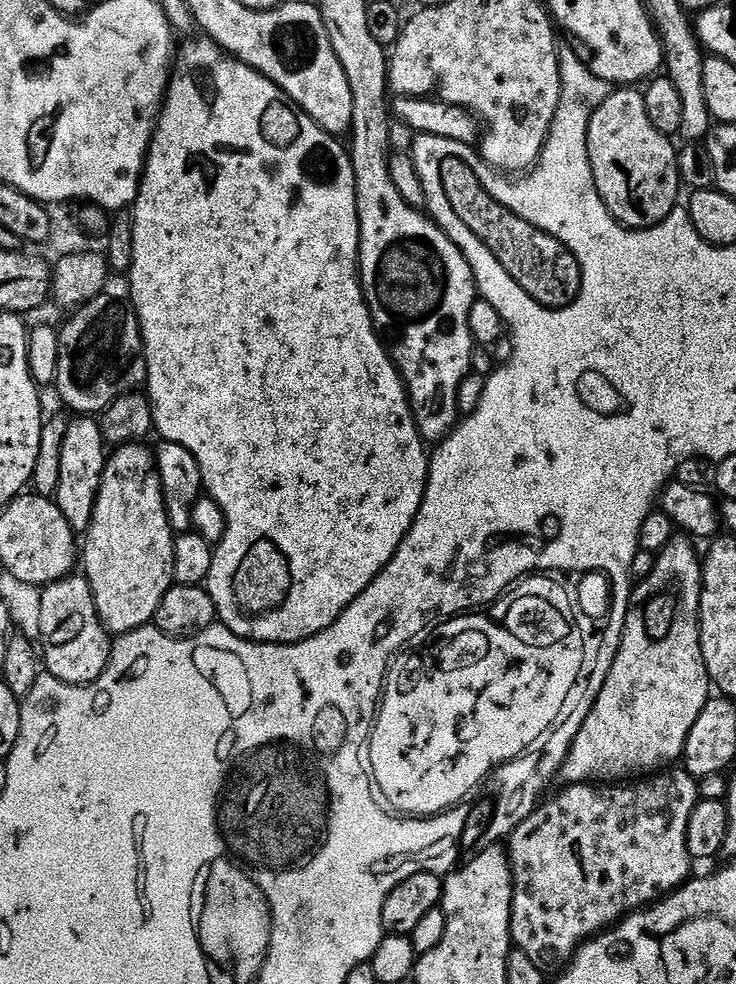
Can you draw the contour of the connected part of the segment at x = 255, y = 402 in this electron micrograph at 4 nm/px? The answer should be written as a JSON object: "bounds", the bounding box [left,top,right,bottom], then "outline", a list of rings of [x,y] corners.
{"bounds":[130,38,430,644],"outline":[[[209,38],[198,39],[185,39],[183,41],[185,44],[175,49],[172,74],[168,77],[168,91],[164,93],[156,118],[156,129],[152,132],[152,141],[148,147],[148,159],[144,162],[144,174],[140,177],[140,192],[136,196],[132,212],[132,266],[130,269],[132,300],[130,299],[130,304],[138,318],[140,333],[144,339],[142,364],[148,367],[146,396],[152,406],[152,422],[155,431],[157,433],[160,431],[161,441],[186,446],[186,450],[194,454],[202,470],[207,495],[213,500],[219,500],[228,516],[228,532],[224,535],[223,540],[215,545],[211,572],[206,581],[208,593],[216,607],[219,623],[244,640],[255,640],[262,644],[297,644],[303,640],[309,640],[312,636],[317,636],[320,632],[325,632],[376,581],[376,576],[392,561],[400,544],[408,536],[412,523],[420,514],[424,491],[428,488],[430,452],[424,449],[425,441],[421,437],[416,420],[412,417],[412,406],[408,403],[408,390],[404,387],[404,380],[392,364],[392,359],[388,356],[388,349],[381,340],[380,333],[372,325],[372,315],[364,297],[364,287],[360,284],[360,219],[356,205],[356,178],[349,149],[345,145],[343,148],[337,137],[318,127],[302,109],[297,108],[295,102],[274,81],[268,80],[263,73],[237,60],[215,41]]]}

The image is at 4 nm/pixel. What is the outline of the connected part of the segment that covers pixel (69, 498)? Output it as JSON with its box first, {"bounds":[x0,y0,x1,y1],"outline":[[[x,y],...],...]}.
{"bounds":[54,416,106,534],"outline":[[[78,416],[68,422],[67,432],[61,445],[59,486],[54,497],[63,516],[70,522],[73,531],[82,534],[92,521],[97,491],[102,482],[106,463],[106,437],[100,422],[92,416]]]}

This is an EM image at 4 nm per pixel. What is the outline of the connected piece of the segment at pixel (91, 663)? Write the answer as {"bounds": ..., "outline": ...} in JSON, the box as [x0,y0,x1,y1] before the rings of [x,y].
{"bounds":[41,574,113,684],"outline":[[[69,574],[55,584],[47,585],[43,595],[41,634],[43,643],[48,645],[42,648],[42,664],[47,675],[57,676],[67,684],[93,684],[108,669],[113,641],[96,612],[92,587],[83,575]]]}

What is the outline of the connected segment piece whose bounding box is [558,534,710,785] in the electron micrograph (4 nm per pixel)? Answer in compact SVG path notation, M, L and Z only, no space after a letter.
M687 534L673 535L672 541L653 559L650 574L643 577L635 585L630 607L626 613L626 626L622 634L622 642L612 663L610 674L606 678L602 690L596 695L596 701L592 703L592 709L586 718L586 722L578 730L578 734L568 751L568 757L560 767L558 776L559 779L564 779L565 785L590 784L593 782L628 782L633 778L644 778L649 774L659 773L671 765L668 764L671 760L681 759L684 756L684 747L688 744L688 735L694 724L698 722L702 710L708 705L710 699L710 693L708 693L710 681L702 658L702 646L700 645L700 595L704 589L704 566L701 553L696 553L696 548L692 544L695 544L693 537Z

